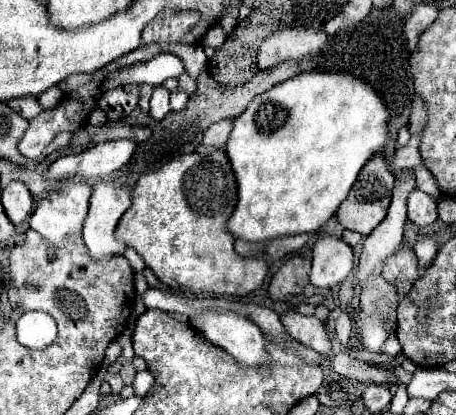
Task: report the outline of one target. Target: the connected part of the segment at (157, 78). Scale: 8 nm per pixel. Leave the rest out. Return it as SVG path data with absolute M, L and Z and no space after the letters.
M160 54L148 62L140 62L134 66L128 66L126 70L120 70L116 78L104 88L114 90L118 86L126 84L152 84L160 86L168 78L178 78L184 72L184 64L174 54Z

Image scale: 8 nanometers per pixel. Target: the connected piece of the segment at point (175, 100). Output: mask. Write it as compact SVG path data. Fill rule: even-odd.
M180 88L174 90L174 92L170 92L170 108L172 108L174 112L180 112L180 110L186 106L186 102L188 102L188 94L182 92Z

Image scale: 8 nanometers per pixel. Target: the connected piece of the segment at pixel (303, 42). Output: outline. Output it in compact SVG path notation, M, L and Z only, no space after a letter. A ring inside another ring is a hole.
M286 28L270 34L262 48L258 48L256 64L260 70L272 68L282 60L296 60L308 54L316 54L326 44L326 32L322 28Z

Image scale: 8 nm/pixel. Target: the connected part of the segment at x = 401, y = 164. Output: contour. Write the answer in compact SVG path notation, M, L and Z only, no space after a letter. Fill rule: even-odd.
M412 134L410 142L408 142L406 146L398 148L392 158L388 158L388 168L390 168L390 172L404 170L404 168L406 168L406 170L416 168L416 166L422 162L420 152L418 152L418 144L420 144L420 136L418 136L418 134Z

